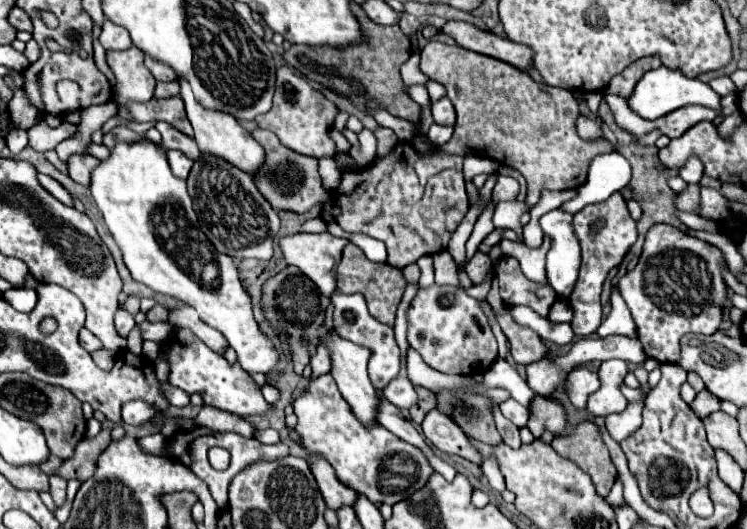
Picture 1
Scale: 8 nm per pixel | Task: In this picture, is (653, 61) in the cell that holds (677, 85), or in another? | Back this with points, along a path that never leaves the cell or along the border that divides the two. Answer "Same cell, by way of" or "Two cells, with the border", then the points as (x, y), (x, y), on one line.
Two cells, with the border (626, 99), (629, 99), (630, 93), (635, 89), (637, 82), (647, 72), (656, 70), (662, 65)

